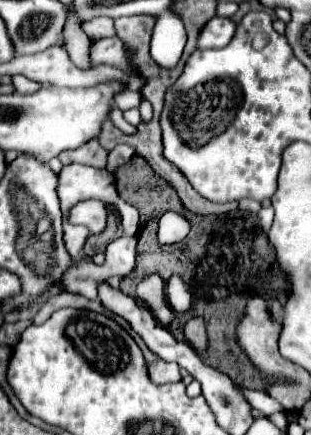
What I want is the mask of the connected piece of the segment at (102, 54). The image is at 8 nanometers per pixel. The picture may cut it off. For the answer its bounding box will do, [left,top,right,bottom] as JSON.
[90,36,130,72]

